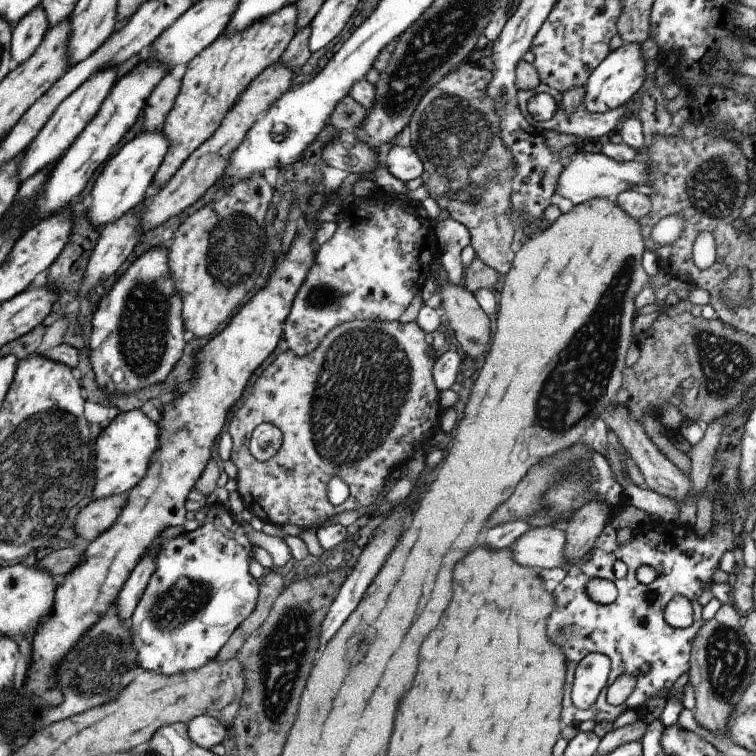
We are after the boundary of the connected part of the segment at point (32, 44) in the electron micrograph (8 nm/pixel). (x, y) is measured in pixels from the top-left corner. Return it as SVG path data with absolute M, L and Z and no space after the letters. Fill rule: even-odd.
M41 5L27 11L13 26L10 34L9 54L12 65L21 64L33 54L43 40L48 22Z

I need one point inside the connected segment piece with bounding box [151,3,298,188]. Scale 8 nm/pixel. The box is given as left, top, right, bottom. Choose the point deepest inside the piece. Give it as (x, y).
(213, 79)

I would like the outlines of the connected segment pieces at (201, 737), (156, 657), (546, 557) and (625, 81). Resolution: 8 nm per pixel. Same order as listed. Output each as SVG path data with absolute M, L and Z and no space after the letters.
M197 715L186 722L186 731L188 737L204 749L213 748L215 744L228 743L229 732L216 718L209 715Z
M220 504L204 509L202 524L192 531L184 531L176 537L165 539L154 556L154 567L131 616L128 618L128 634L135 651L135 664L149 673L176 675L197 670L215 660L219 649L231 633L251 614L258 597L258 580L251 577L247 566L253 558L255 546L245 534L237 517Z
M529 527L511 544L513 560L521 566L542 568L565 568L563 556L564 531L562 527Z
M622 42L621 46L610 51L609 54L591 71L584 84L582 105L590 113L602 113L606 110L625 105L634 97L635 92L645 82L645 58L641 53L639 43Z

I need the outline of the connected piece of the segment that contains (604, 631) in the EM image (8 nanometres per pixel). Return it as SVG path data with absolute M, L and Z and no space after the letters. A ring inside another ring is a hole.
M721 499L713 501L711 527L701 538L697 538L693 528L682 527L663 520L644 524L631 534L624 544L615 539L615 528L609 522L605 524L599 536L595 539L589 558L569 566L565 577L558 582L551 592L554 605L549 614L549 642L559 646L565 657L563 700L561 700L560 722L562 726L577 725L583 721L613 722L621 712L637 710L646 698L657 690L665 689L667 694L678 676L688 670L688 658L694 634L702 625L702 606L697 603L697 597L707 584L713 584L712 572L718 570L718 562L725 551L735 551L734 534L731 523L724 511ZM621 560L627 566L627 573L622 579L613 575L613 562ZM642 564L654 568L659 576L648 585L635 579L635 569ZM590 578L602 578L613 582L618 590L617 598L609 604L602 605L593 602L585 594L585 582ZM673 595L686 596L692 606L693 622L684 629L669 626L663 620L665 605ZM589 653L603 653L610 660L610 671L607 686L622 673L637 677L633 691L625 701L617 706L605 701L606 687L598 694L596 701L585 710L579 711L573 706L569 696L575 665ZM646 662L650 669L641 673L639 666Z

